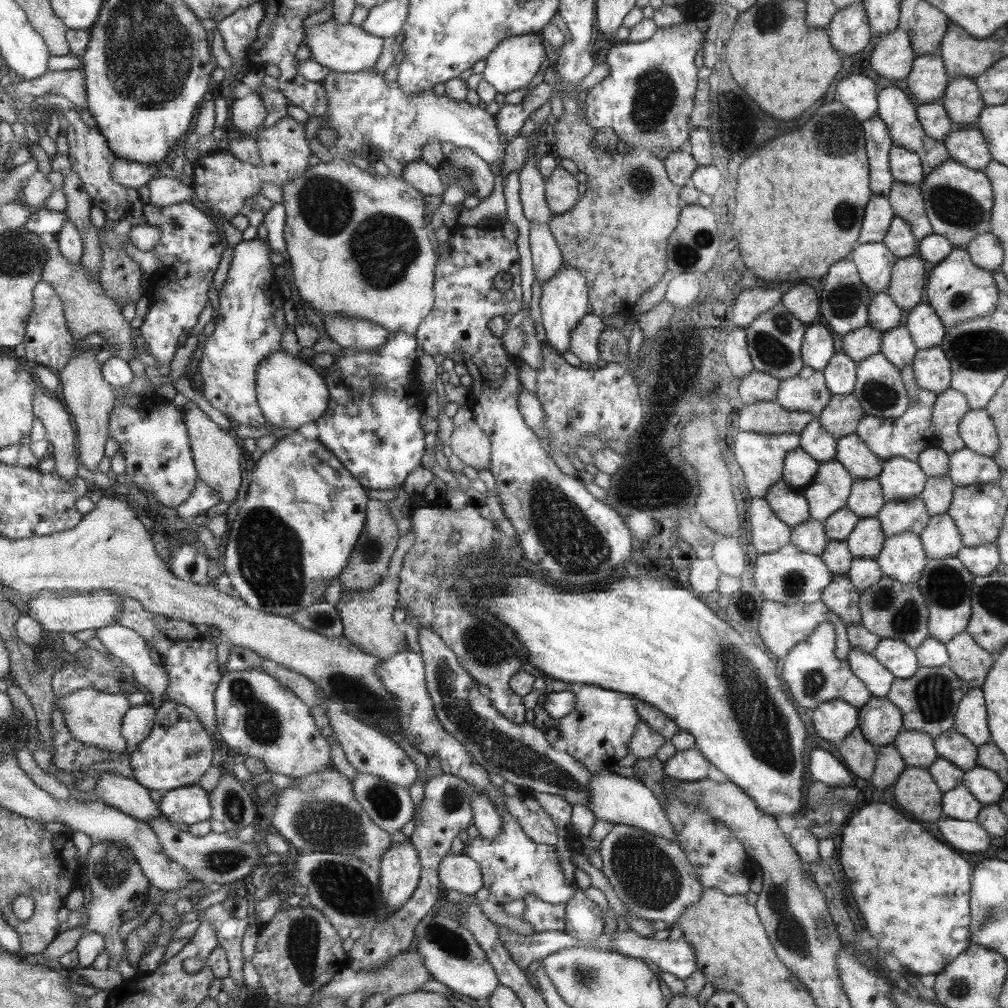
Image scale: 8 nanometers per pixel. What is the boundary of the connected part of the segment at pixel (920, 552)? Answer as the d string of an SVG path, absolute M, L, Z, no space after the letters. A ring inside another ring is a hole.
M904 532L885 539L885 546L876 560L886 577L906 584L918 582L925 571L928 555L921 535Z

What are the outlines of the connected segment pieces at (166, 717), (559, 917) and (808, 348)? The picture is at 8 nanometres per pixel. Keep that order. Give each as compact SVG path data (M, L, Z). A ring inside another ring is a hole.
M165 699L157 714L157 724L154 725L150 736L142 741L135 751L130 752L131 768L136 782L148 790L160 790L162 792L171 791L181 786L196 785L197 782L210 770L212 766L212 740L205 725L198 719L197 712L190 710L183 704Z
M527 894L523 900L526 910L522 920L531 924L535 933L565 932L567 904L548 904L533 894Z
M824 325L807 326L803 345L801 346L803 361L814 370L823 371L836 354L832 334Z

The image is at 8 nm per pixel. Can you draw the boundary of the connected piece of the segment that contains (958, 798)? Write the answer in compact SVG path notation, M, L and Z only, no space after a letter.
M964 784L946 792L943 806L948 817L963 821L976 821L981 809L984 808L984 804L978 802Z

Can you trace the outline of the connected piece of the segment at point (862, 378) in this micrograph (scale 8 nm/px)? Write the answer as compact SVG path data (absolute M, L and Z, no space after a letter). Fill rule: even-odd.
M881 352L857 363L857 386L853 395L861 403L867 416L897 419L904 414L909 405L909 393L900 369Z

